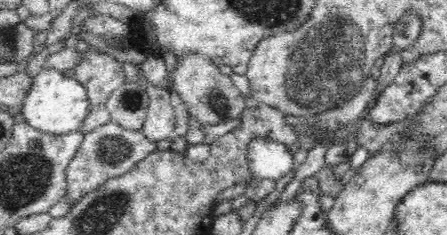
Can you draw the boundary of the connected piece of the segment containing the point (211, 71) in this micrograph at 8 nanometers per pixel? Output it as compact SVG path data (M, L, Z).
M185 53L173 73L173 89L183 100L190 116L197 118L202 125L219 125L243 115L247 110L245 98L228 77L228 70L217 66L203 53Z

